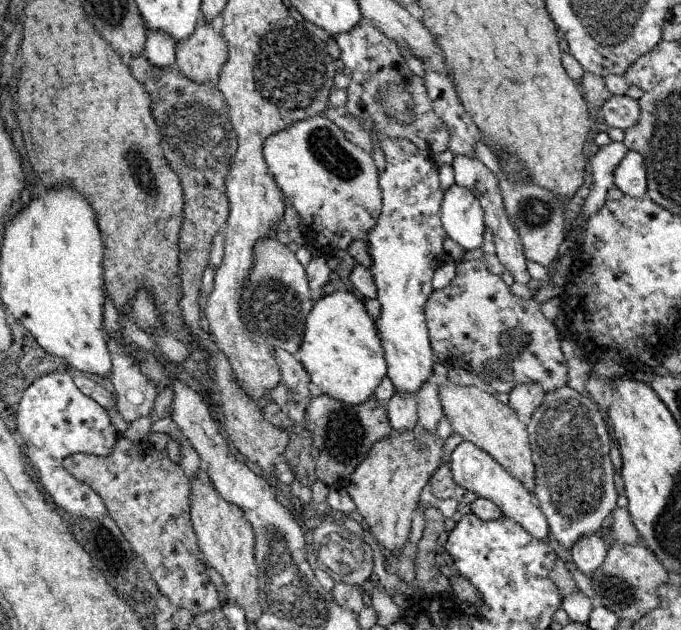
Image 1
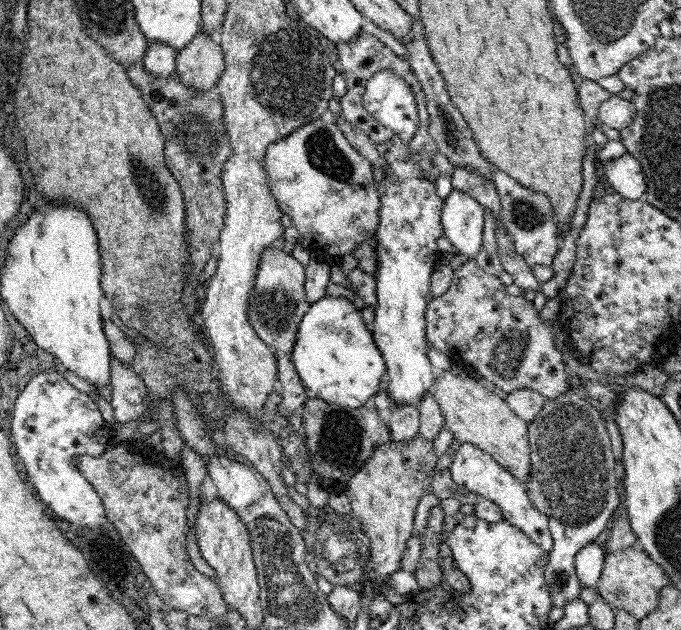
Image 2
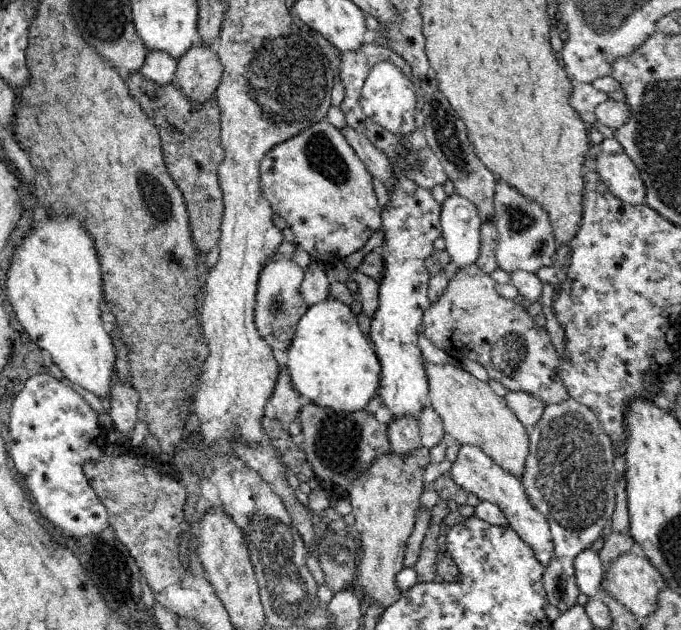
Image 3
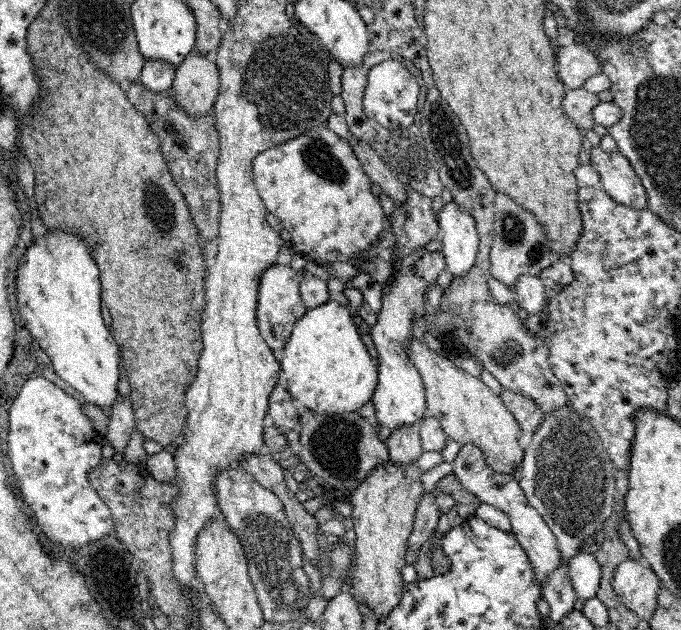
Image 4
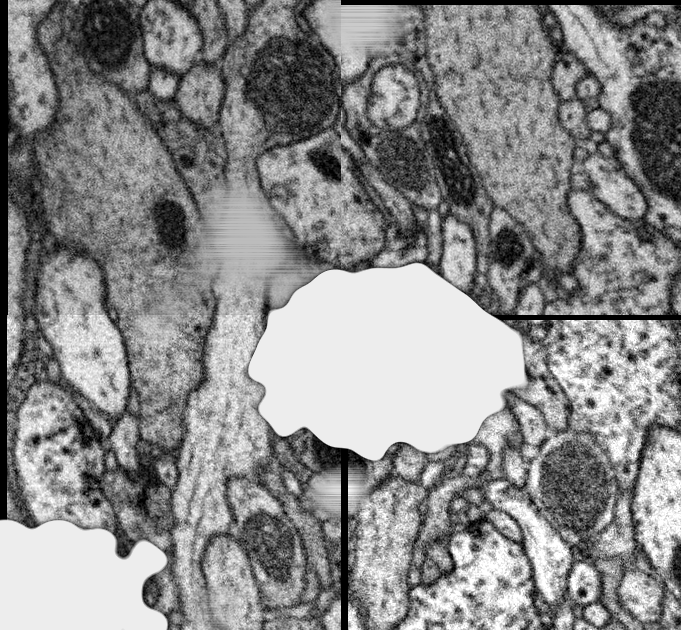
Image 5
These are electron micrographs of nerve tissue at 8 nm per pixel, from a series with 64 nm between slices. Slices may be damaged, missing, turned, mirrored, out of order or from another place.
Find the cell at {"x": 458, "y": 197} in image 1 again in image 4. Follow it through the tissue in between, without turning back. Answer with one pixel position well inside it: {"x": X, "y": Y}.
{"x": 460, "y": 240}

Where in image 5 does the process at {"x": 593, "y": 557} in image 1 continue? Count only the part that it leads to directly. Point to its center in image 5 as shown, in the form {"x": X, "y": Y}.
{"x": 584, "y": 581}

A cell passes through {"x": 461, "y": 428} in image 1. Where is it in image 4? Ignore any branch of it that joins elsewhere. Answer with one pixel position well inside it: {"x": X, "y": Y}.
{"x": 470, "y": 413}

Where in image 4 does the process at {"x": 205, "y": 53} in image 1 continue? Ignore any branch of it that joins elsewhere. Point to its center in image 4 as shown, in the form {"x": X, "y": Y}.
{"x": 195, "y": 83}

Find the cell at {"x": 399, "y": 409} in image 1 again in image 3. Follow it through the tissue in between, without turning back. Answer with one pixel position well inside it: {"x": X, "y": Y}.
{"x": 403, "y": 437}

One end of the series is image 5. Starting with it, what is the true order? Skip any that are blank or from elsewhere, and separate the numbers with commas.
5, 4, 3, 2, 1

